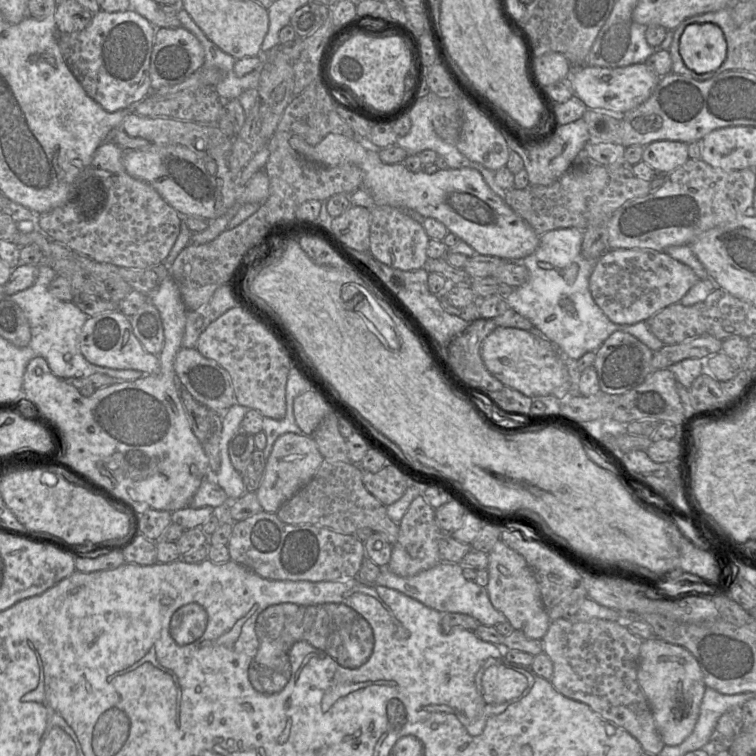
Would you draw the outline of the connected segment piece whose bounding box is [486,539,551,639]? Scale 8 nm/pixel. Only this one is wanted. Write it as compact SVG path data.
M501 539L496 542L489 552L488 558L489 564L487 570L489 573L489 582L486 590L491 603L507 617L515 630L523 632L528 638L542 639L549 629L551 619L542 602L538 582L526 560L521 554L508 547Z

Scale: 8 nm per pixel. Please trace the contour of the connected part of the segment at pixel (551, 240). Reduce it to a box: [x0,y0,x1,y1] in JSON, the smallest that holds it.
[506,227,665,359]

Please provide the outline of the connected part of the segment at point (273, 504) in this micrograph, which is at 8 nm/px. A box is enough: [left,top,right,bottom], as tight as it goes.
[256,432,323,513]

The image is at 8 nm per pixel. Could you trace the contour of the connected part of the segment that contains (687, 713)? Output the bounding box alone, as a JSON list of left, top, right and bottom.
[637,637,706,745]

